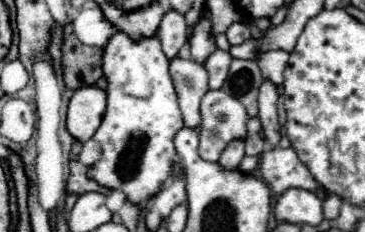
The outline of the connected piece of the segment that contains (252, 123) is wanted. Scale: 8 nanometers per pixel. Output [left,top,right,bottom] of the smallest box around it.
[245,117,266,156]

